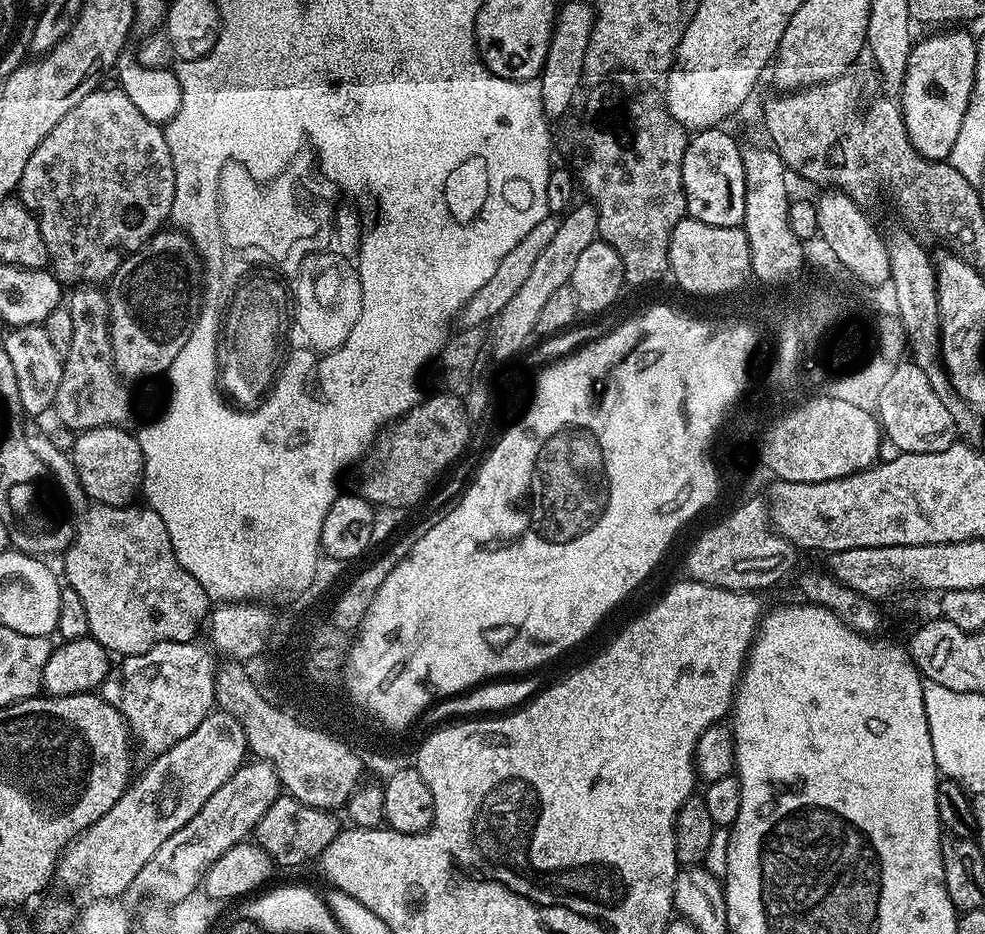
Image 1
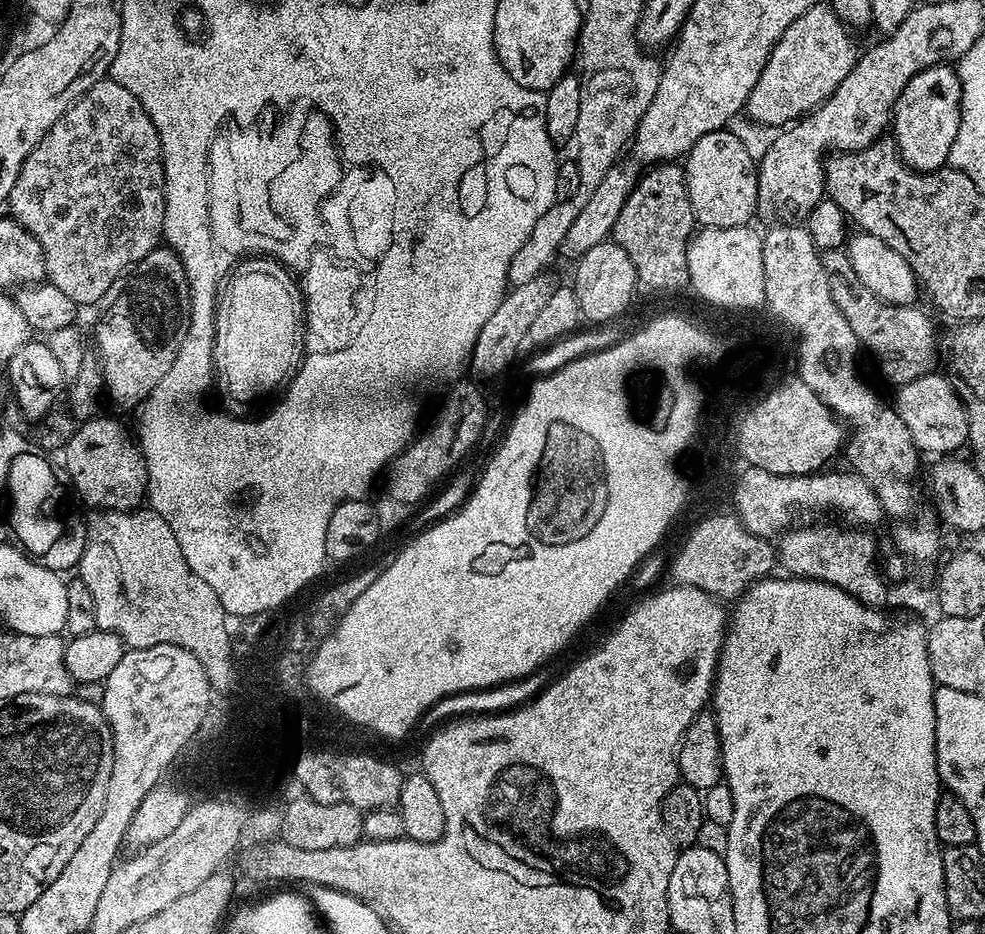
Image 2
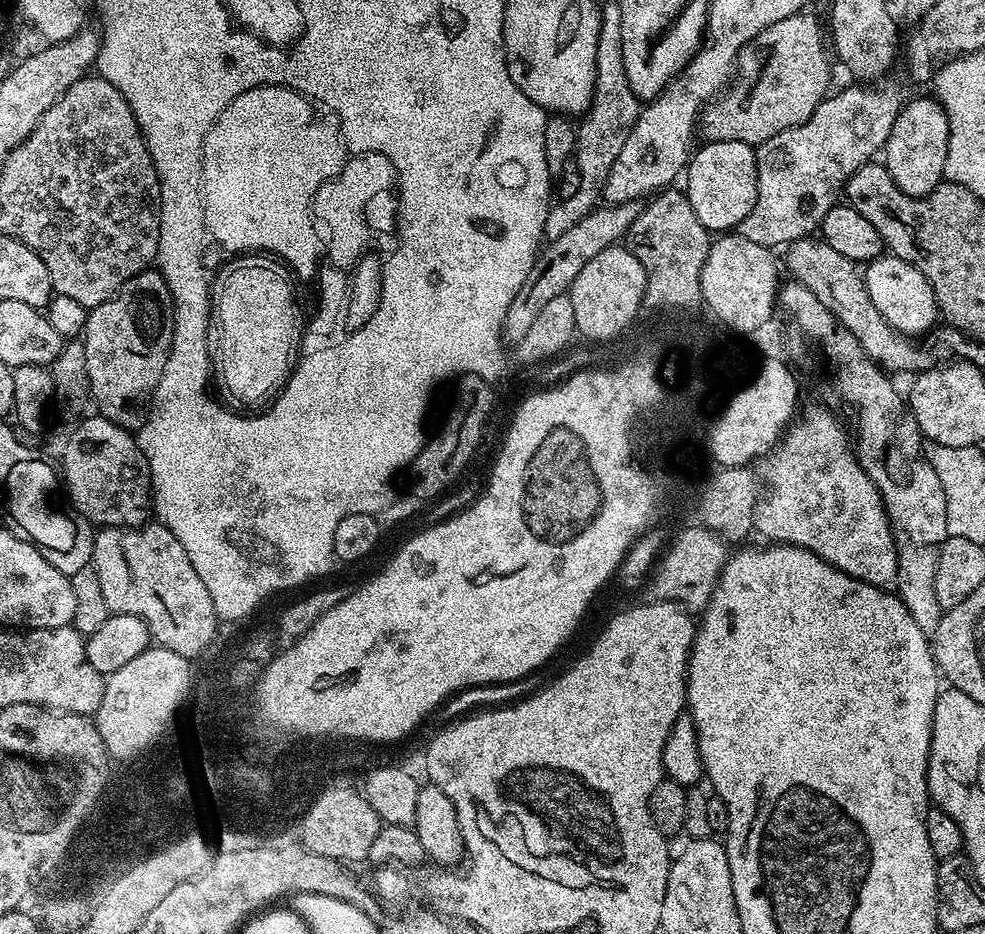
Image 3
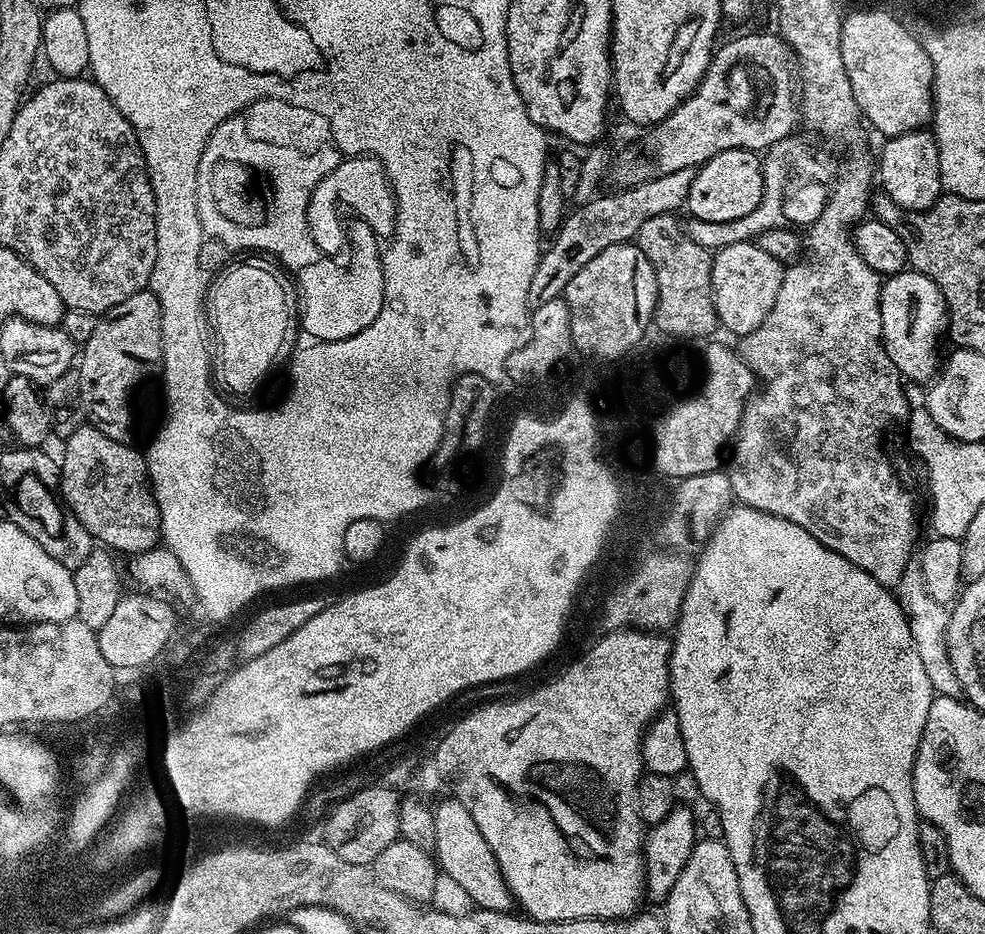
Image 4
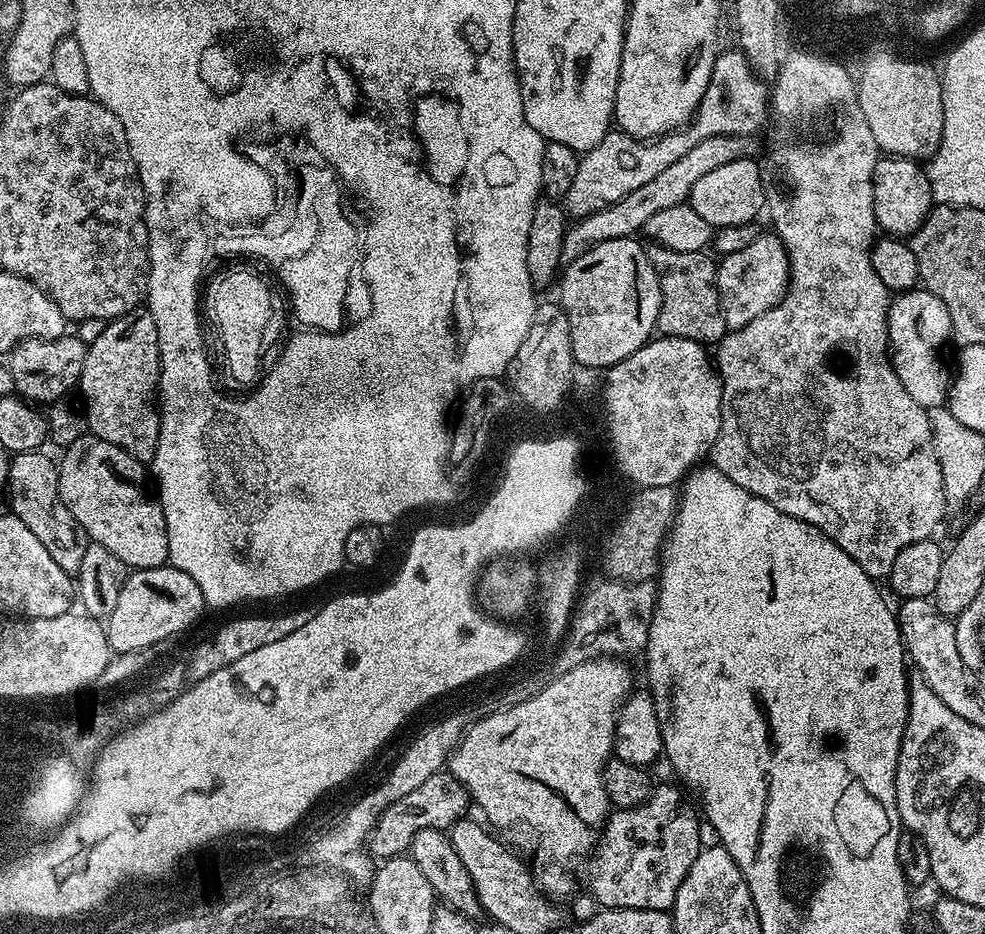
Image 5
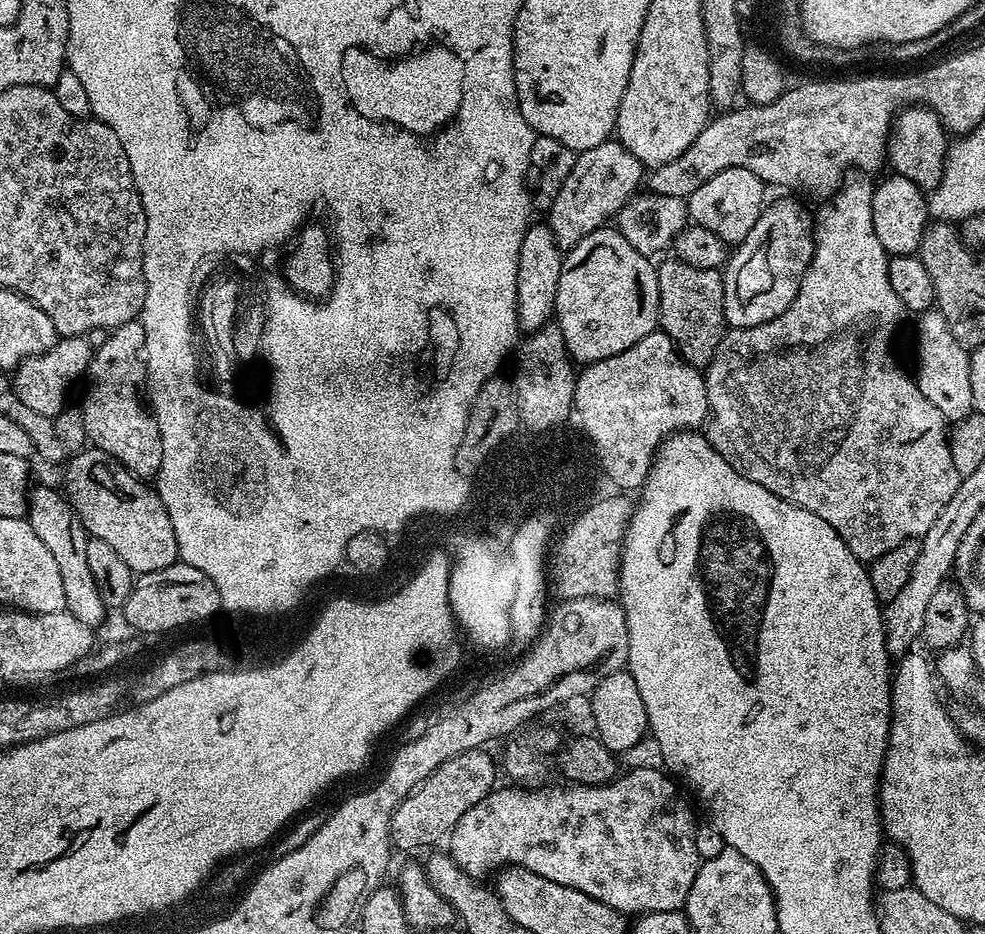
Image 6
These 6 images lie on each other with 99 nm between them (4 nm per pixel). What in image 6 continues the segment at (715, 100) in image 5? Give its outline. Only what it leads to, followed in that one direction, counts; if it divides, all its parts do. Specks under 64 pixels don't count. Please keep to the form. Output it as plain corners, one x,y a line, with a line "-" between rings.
615,138
579,153
570,174
566,174
566,182
562,182
558,194
546,209
547,226
561,249
573,248
586,238
586,234
605,227
619,213
622,205
637,193
639,188
636,187
639,184
641,187
645,176
644,165

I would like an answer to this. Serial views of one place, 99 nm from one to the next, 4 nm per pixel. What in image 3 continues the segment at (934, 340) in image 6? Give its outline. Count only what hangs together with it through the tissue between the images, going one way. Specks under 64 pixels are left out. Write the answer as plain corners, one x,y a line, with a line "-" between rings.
881,254
877,260
868,261
862,275
870,302
878,306
882,318
886,318
886,322
894,330
904,336
920,338
937,327
938,309
934,290
922,270
897,256

